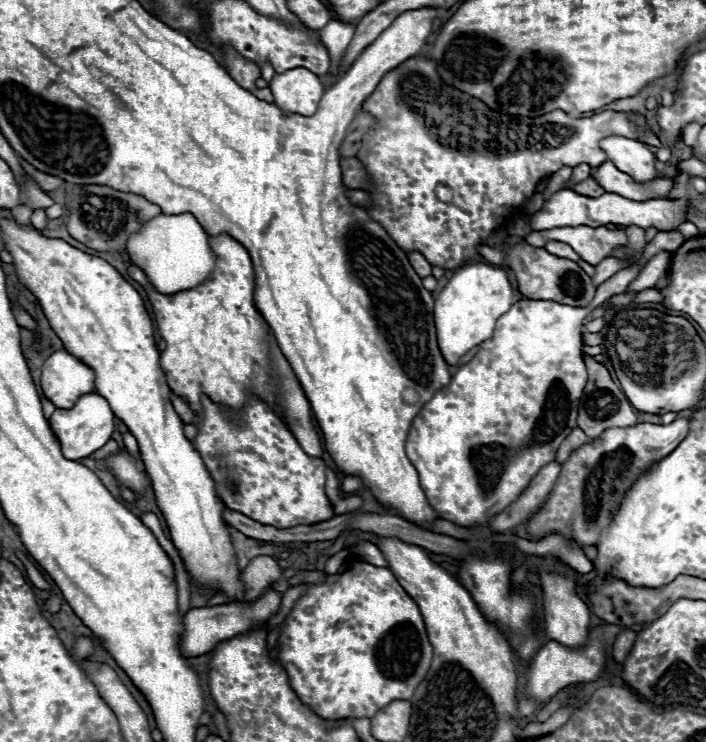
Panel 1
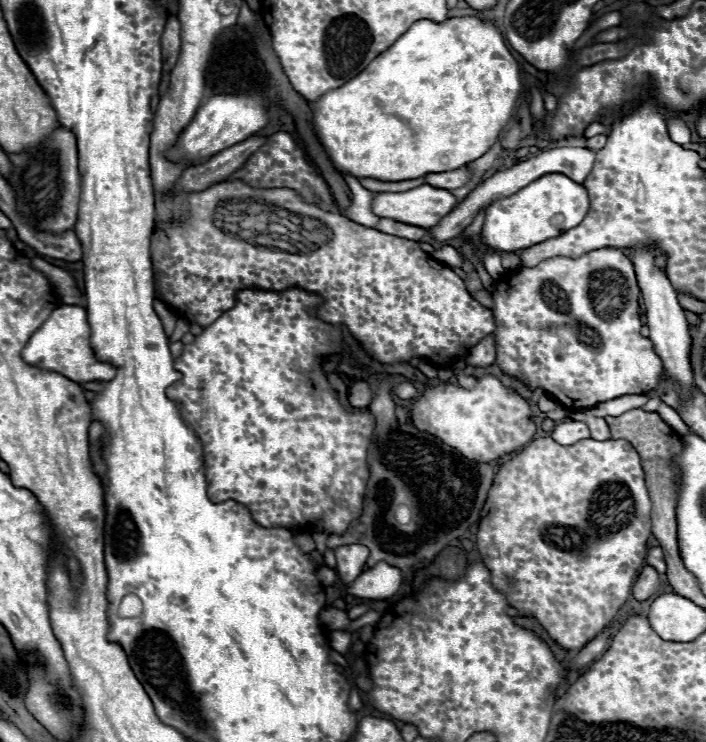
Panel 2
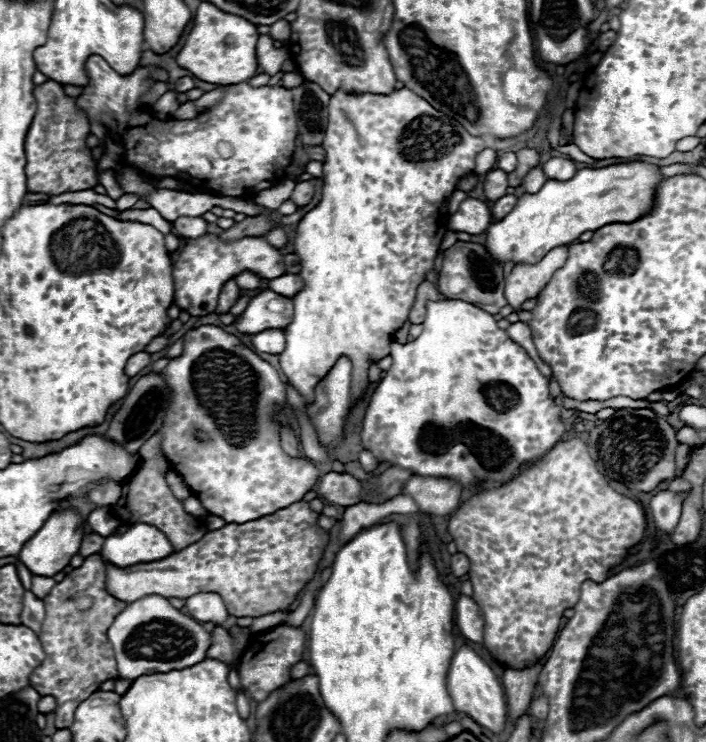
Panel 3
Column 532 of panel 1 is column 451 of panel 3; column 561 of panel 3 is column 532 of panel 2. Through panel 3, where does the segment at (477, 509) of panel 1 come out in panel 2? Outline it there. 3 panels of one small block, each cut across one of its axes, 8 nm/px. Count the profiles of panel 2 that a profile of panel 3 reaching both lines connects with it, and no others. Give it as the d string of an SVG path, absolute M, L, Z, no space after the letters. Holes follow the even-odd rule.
M492 374L476 378L474 388L462 388L458 384L426 386L422 396L410 408L410 424L416 426L416 430L420 432L428 432L440 438L446 446L452 446L460 456L468 458L470 462L494 462L498 458L514 454L528 446L528 442L532 442L536 434L536 424L532 422L532 406L528 404L528 400L524 400L514 388L504 386Z

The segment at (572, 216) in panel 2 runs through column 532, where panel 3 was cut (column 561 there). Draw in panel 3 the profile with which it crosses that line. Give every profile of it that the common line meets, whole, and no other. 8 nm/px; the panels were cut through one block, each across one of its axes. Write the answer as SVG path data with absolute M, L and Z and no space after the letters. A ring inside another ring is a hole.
M628 162L628 164L612 164L604 168L580 168L574 178L560 182L548 178L546 184L536 192L536 194L522 194L516 200L514 210L502 220L496 222L488 228L486 236L486 246L492 250L494 258L500 258L500 262L538 262L548 254L548 250L564 244L572 244L574 240L580 238L582 232L586 230L598 230L606 224L614 222L634 222L648 214L654 206L656 190L658 184L664 180L660 174L660 166L650 164L650 162Z

